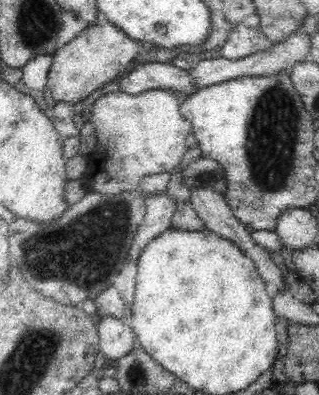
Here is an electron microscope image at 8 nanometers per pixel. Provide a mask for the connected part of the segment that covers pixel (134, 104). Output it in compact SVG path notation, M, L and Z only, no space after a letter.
M119 90L96 100L90 121L97 133L97 144L84 160L87 167L80 177L86 191L113 196L123 190L141 192L138 185L143 176L173 172L187 151L185 139L192 131L191 122L180 114L180 103L173 92L165 90L135 96Z

